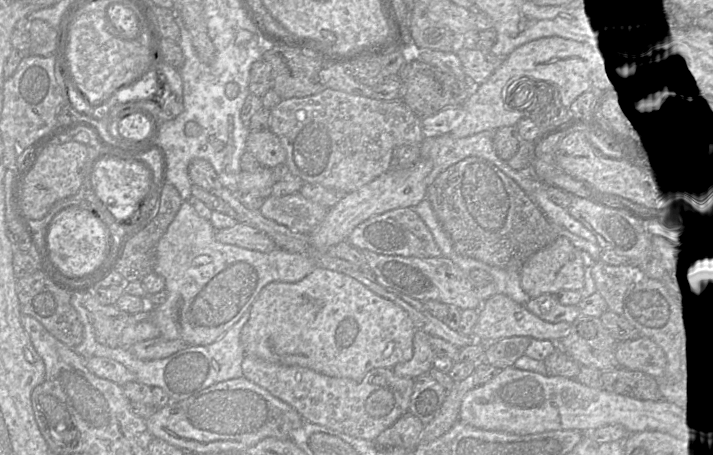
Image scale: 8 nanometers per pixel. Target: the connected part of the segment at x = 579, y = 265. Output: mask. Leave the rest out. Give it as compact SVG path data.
M559 235L553 243L536 252L522 266L520 273L523 290L532 298L564 290L581 291L585 286L585 266L581 251L570 239Z

